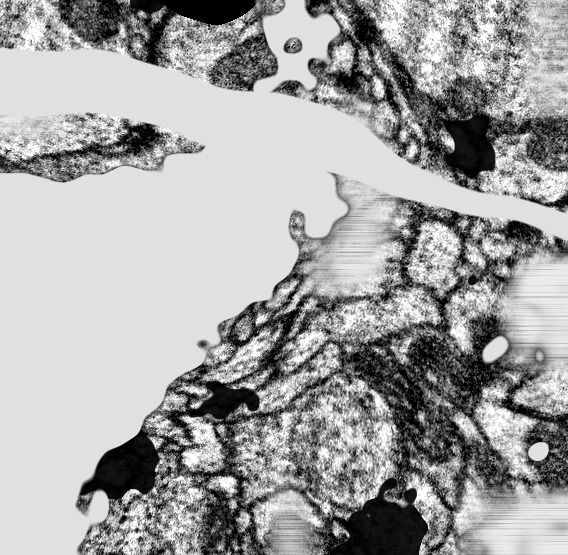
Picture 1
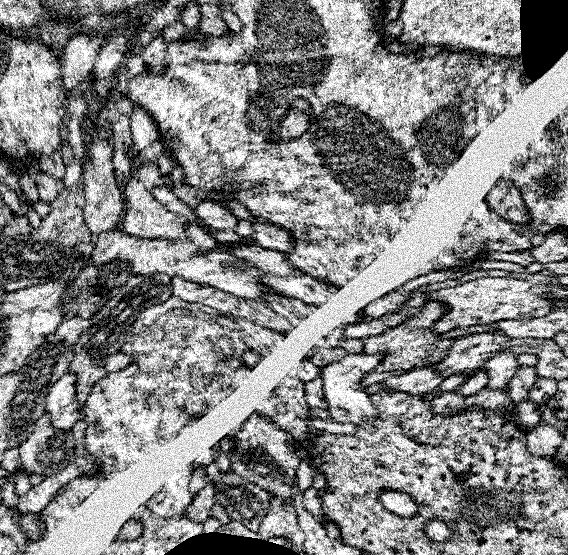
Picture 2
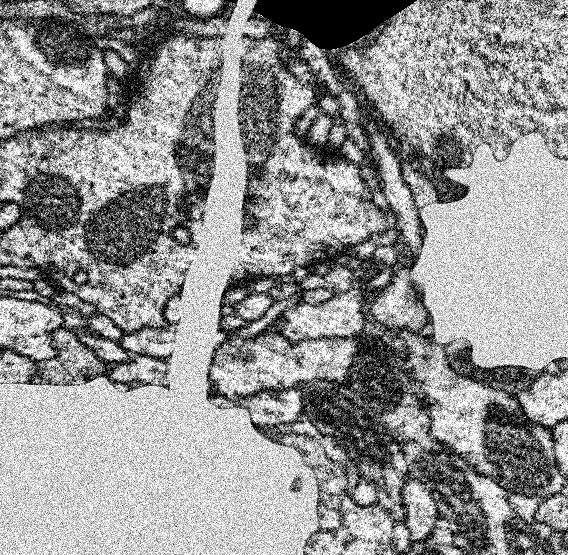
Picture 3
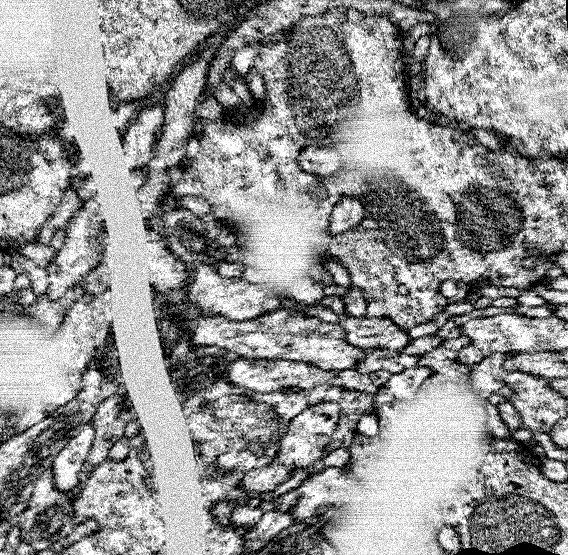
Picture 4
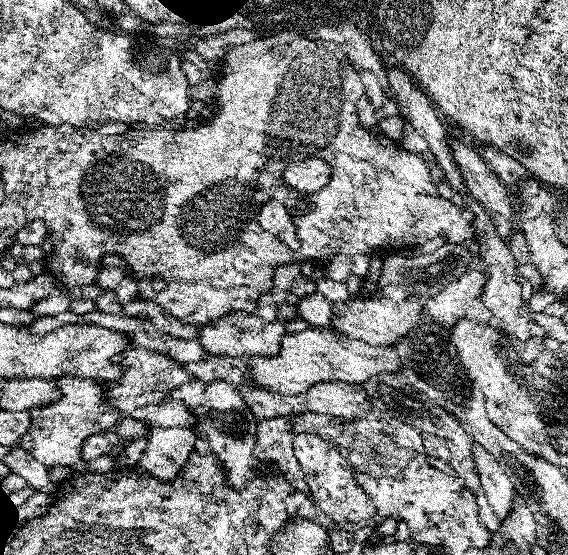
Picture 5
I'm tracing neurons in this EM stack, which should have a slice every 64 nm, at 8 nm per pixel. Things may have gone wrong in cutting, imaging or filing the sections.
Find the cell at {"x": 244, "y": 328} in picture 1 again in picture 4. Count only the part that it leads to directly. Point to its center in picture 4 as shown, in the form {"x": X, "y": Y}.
{"x": 355, "y": 306}

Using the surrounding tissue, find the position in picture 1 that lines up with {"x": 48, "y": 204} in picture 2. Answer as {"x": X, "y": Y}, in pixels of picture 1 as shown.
{"x": 502, "y": 281}

